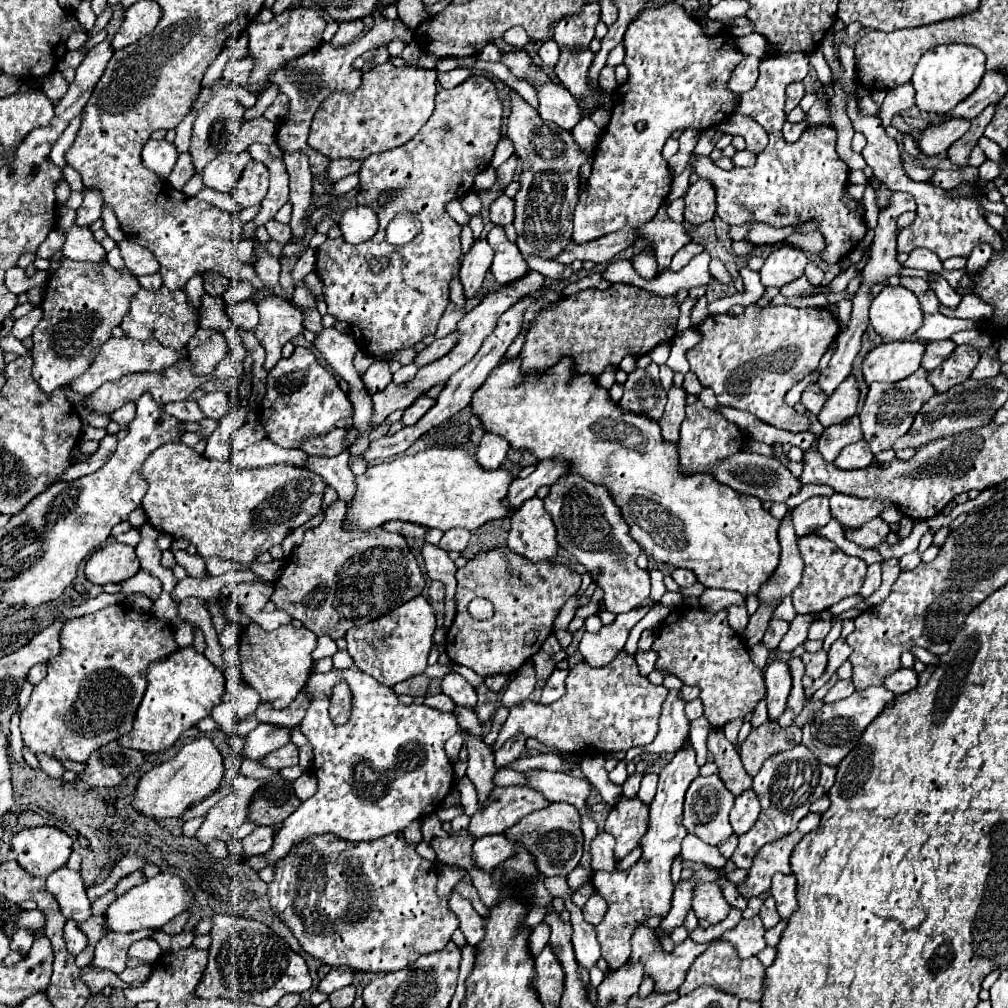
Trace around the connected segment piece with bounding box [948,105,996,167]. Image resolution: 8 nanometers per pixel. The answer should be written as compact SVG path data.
M988 105L978 117L974 117L974 119L972 119L972 127L968 129L968 133L964 133L964 135L948 149L948 157L950 157L952 163L962 165L962 167L968 165L968 163L966 163L966 161L968 161L968 155L970 155L972 147L978 143L978 139L982 137L986 125L992 121L994 109L996 109L996 105Z

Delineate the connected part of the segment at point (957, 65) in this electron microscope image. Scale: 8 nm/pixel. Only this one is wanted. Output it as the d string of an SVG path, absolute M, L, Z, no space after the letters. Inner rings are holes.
M938 45L922 55L918 61L912 85L916 89L916 107L928 113L950 113L960 101L974 93L982 75L986 73L984 53L972 45Z

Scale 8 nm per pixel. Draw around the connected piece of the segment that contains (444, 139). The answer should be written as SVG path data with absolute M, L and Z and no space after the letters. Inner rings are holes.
M470 75L464 83L454 89L440 89L436 95L436 109L424 127L400 147L392 151L382 151L364 159L360 167L360 189L358 203L372 207L378 215L380 227L372 239L360 245L350 245L344 239L328 239L318 251L316 273L324 283L324 301L328 313L340 321L346 321L352 329L352 337L358 347L368 355L380 355L388 351L398 351L414 347L426 335L434 335L440 317L450 303L450 281L458 275L462 247L460 247L460 225L444 211L444 205L452 199L464 197L472 189L474 177L488 167L494 155L494 147L500 139L502 103L496 95L494 83L482 75ZM412 211L418 213L422 229L414 241L396 247L386 243L384 233L388 221L396 213Z

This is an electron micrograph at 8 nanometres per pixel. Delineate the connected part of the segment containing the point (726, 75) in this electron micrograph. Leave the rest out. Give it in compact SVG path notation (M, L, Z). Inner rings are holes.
M668 3L658 9L644 9L634 19L624 35L624 47L626 47L624 65L628 67L630 77L626 83L618 87L618 91L614 91L612 119L610 125L606 127L606 133L602 135L602 141L594 151L592 175L586 181L586 189L582 193L582 199L578 199L574 211L572 239L576 243L594 241L622 227L638 229L646 225L658 213L660 205L670 193L672 175L668 171L668 163L662 159L662 147L670 139L670 135L676 129L706 131L712 125L722 123L726 117L730 117L736 111L738 93L728 89L728 81L736 65L746 55L738 49L734 35L724 31L720 35L710 37L704 33L700 21L688 15L684 7ZM638 121L646 121L644 131L634 129Z

